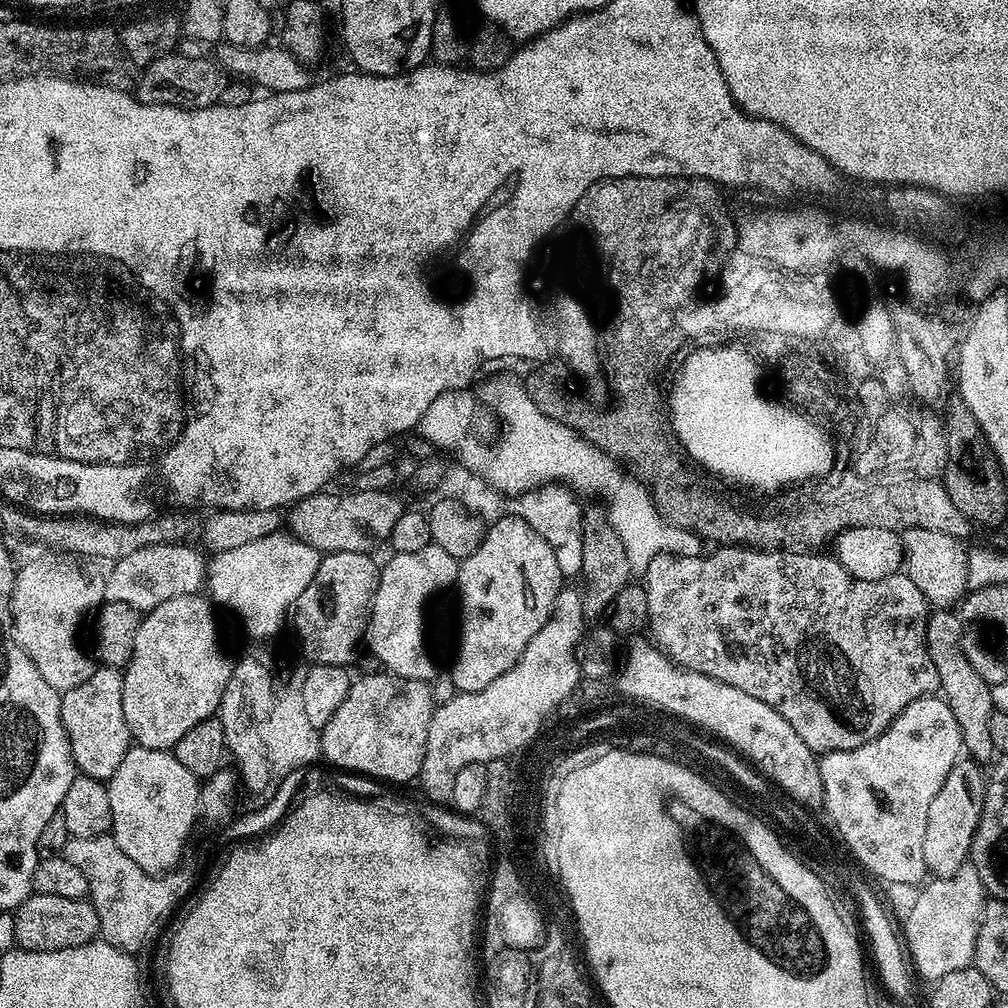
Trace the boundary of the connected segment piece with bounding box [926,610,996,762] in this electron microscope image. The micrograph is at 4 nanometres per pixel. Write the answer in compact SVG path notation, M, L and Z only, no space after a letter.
M936 610L929 615L926 646L934 662L934 670L938 670L940 675L939 695L950 706L950 711L958 722L963 751L977 762L985 762L984 760L988 759L991 761L996 752L994 742L990 742L994 688L978 674L978 670L974 670L974 666L970 666L966 643L964 644L964 624L954 613L952 610Z

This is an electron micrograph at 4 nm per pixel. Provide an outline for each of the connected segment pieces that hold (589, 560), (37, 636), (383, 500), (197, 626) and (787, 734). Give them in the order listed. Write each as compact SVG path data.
M603 507L583 509L582 534L582 610L589 621L596 622L609 611L614 598L633 579L634 569L630 558L626 558L626 548L622 546L622 538L618 538L618 530L610 522L607 511Z
M42 552L17 569L9 604L16 643L34 662L42 678L59 692L81 685L96 669L95 661L88 658L82 646L81 632L86 618L103 603L103 587L88 577L79 564L65 553Z
M368 488L365 492L348 492L345 496L339 496L333 490L321 490L313 496L307 496L305 500L291 505L288 516L287 531L296 536L302 542L306 542L310 548L317 548L321 554L329 552L367 552L375 553L375 548L380 543L387 541L394 530L394 522L398 522L400 515L406 511L403 504L392 492L379 492L376 488Z
M203 595L175 596L141 619L132 657L123 669L122 686L122 714L126 714L126 726L139 747L175 749L186 730L198 726L198 722L213 719L219 713L226 686L232 677L234 661L224 653L215 611L213 601Z
M644 638L633 649L621 683L624 691L644 697L645 703L656 700L675 712L687 713L692 720L715 728L716 732L732 740L731 749L744 760L753 760L761 768L759 771L763 775L784 784L790 795L795 793L801 800L811 802L820 796L817 753L812 752L810 746L806 746L806 742L802 742L802 738L794 734L794 726L790 726L790 722L786 722L786 718L782 718L778 710L766 706L766 702L758 702L758 698L750 698L750 694L742 694L742 690L726 686L726 682L718 682L709 676L676 667L667 654Z

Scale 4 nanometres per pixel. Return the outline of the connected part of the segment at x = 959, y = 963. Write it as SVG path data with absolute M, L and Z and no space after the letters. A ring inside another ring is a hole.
M969 860L959 868L957 874L935 877L929 881L930 884L925 883L904 920L902 936L906 941L906 952L911 967L918 976L920 971L924 980L938 981L946 974L954 974L954 970L962 970L973 963L980 917L984 914L986 903L980 868L975 863Z

